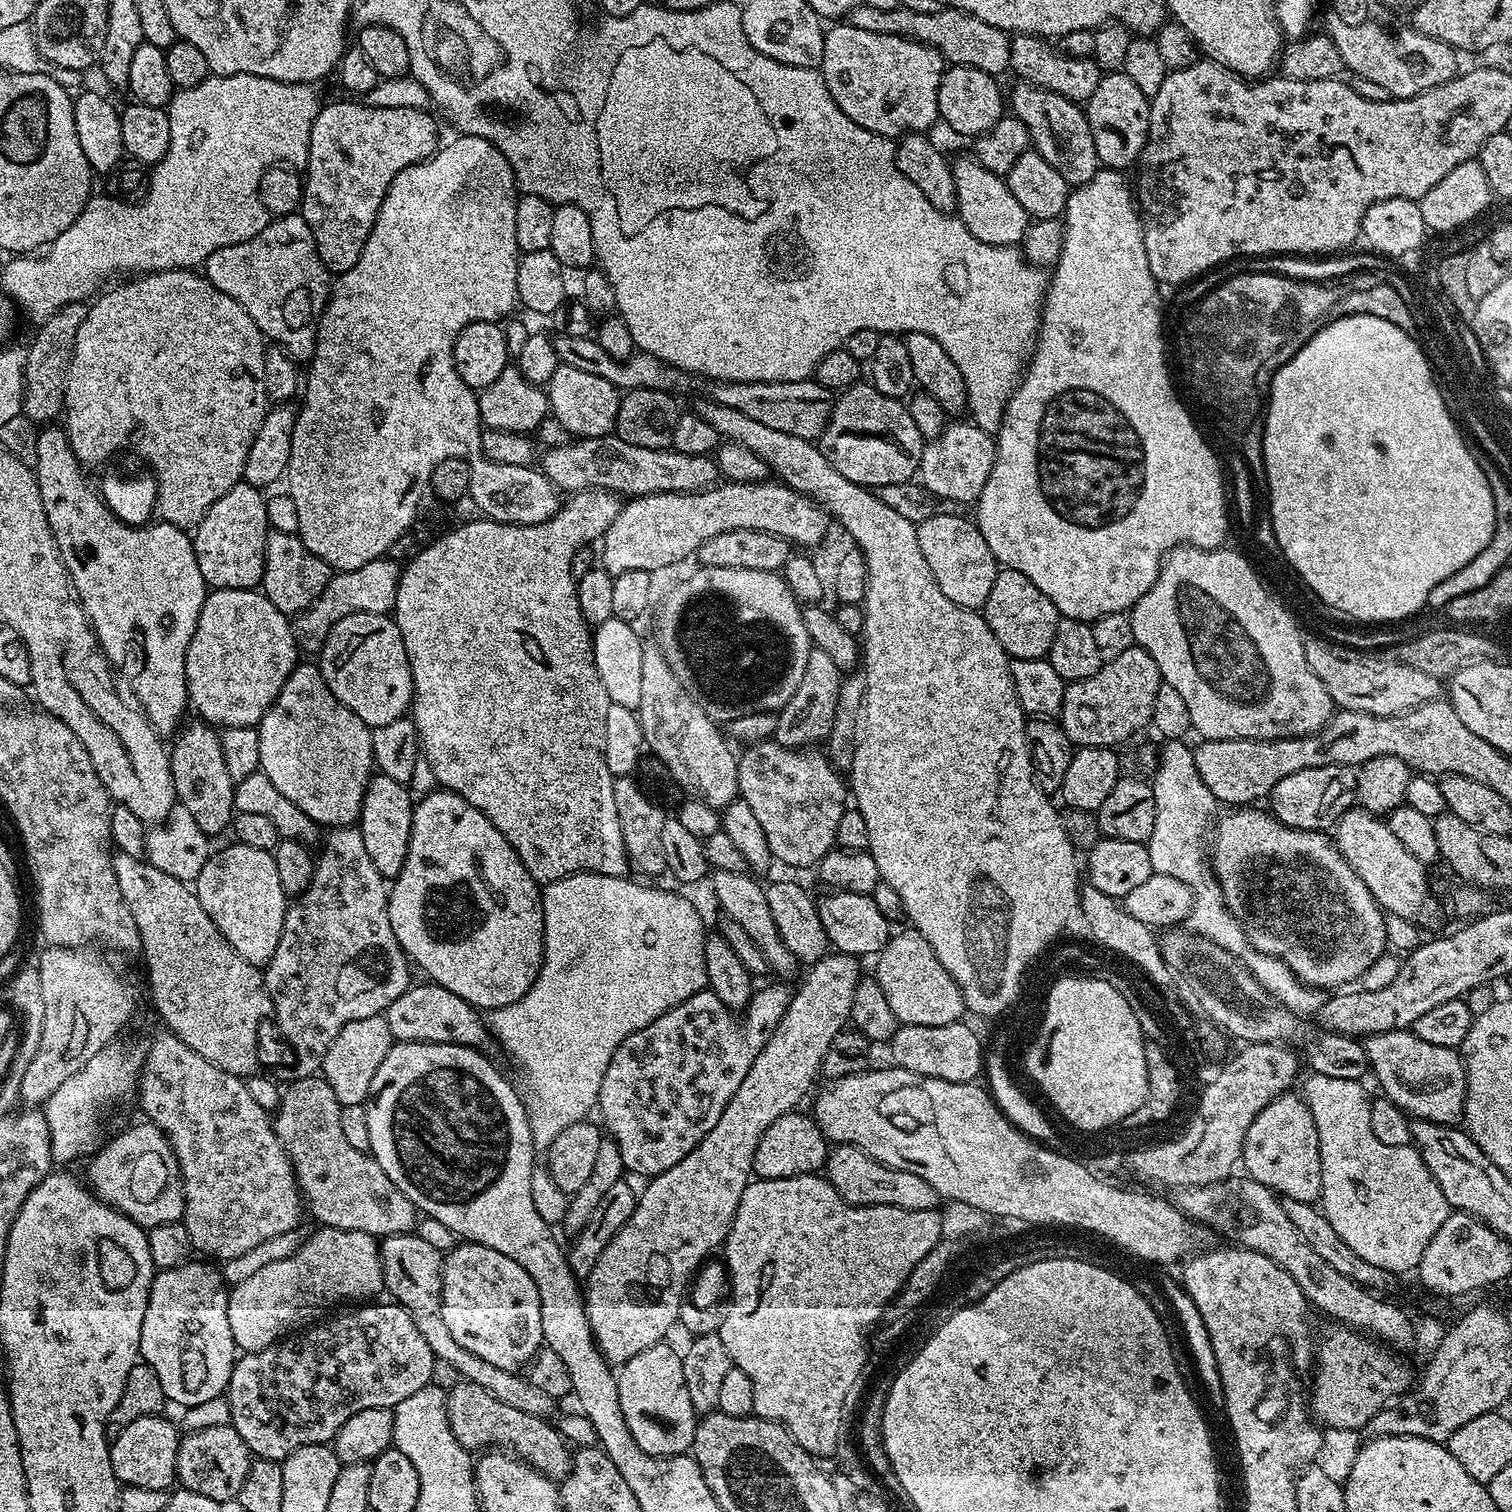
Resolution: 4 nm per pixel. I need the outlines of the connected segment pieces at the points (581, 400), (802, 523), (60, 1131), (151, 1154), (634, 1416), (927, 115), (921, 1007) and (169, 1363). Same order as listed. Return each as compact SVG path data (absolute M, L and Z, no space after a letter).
M560 363L558 370L554 370L554 378L550 378L546 391L550 415L558 418L562 426L566 426L569 437L589 440L615 433L622 392L610 382L606 382L606 378L598 378L574 366Z
M772 478L752 484L720 482L702 492L663 492L629 499L606 530L598 560L611 576L626 574L626 570L652 573L659 567L679 565L691 552L699 553L706 538L726 534L726 530L769 532L808 550L811 544L823 542L828 523L828 513L815 500L801 496L783 482Z
M120 1042L106 1045L78 1074L66 1078L54 1094L50 1094L48 1103L42 1111L50 1126L50 1154L56 1166L68 1166L71 1160L79 1156L87 1157L97 1147L96 1135L100 1132L100 1119L104 1116L107 1104L120 1104L138 1092L138 1077L144 1066L145 1049L123 1048Z
M150 1122L143 1123L118 1133L105 1144L103 1141L95 1149L94 1155L87 1161L86 1184L103 1204L117 1208L139 1228L147 1230L162 1226L162 1222L183 1221L184 1183L178 1162L164 1139L164 1132Z
M668 1342L650 1346L619 1365L616 1381L624 1421L630 1434L634 1434L634 1442L651 1456L683 1456L694 1442L698 1413L686 1391L683 1365L681 1353L676 1353Z
M836 22L824 33L822 62L818 71L824 77L826 90L830 90L830 98L838 102L838 110L842 110L850 122L858 122L858 126L870 130L875 136L899 138L906 132L927 133L928 127L937 123L940 115L938 86L944 77L945 67L942 53L929 44L894 34L873 34L870 30L858 30L847 22Z
M905 927L905 932L889 935L888 945L875 957L875 980L886 994L887 1005L900 1024L914 1026L950 1026L965 1019L966 1009L958 982L950 978L946 966L938 962L930 942L922 938L915 928Z
M196 1258L174 1266L159 1269L152 1277L150 1298L146 1302L146 1314L142 1318L140 1355L162 1382L165 1401L180 1404L181 1409L193 1408L202 1402L221 1399L227 1393L230 1374L238 1359L234 1334L230 1334L228 1317L229 1285L225 1283L221 1269L215 1263L199 1264Z

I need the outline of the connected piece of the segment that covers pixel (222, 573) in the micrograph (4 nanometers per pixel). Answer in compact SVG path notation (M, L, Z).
M241 482L236 484L202 518L192 536L192 545L198 558L198 570L202 570L202 578L209 589L214 588L251 588L255 589L264 578L264 555L266 554L266 538L269 534L266 518L266 496L254 485Z

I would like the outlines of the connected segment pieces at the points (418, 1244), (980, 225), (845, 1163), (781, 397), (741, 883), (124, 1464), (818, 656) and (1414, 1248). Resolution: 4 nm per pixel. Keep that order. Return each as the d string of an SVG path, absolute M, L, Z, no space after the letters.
M412 1232L385 1236L379 1241L379 1245L384 1288L392 1295L389 1297L415 1317L439 1312L444 1269L444 1256L441 1252L434 1250L434 1246Z
M975 159L951 161L954 174L954 190L956 191L955 215L978 238L978 242L986 242L990 246L1010 248L1019 245L1025 239L1030 225L1030 217L1022 210L1018 198L1010 194L1005 177L986 170L976 163Z
M852 1144L835 1145L828 1153L826 1179L838 1190L838 1194L853 1206L894 1206L902 1210L933 1210L942 1197L936 1193L930 1182L918 1178L918 1174L910 1174L902 1170L894 1170L885 1164L879 1164L870 1158L861 1148Z
M815 378L794 382L774 382L773 380L714 380L711 381L710 399L715 404L728 406L730 410L740 410L742 414L770 426L770 430L782 430L782 434L794 434L794 438L819 441L832 413L834 393L822 386Z
M727 870L713 871L710 876L712 892L716 895L721 910L724 911L723 915L729 920L738 922L738 926L742 926L742 930L746 930L746 934L750 934L754 946L758 946L758 950L762 950L769 969L780 975L777 977L788 978L784 976L794 975L796 968L798 969L798 962L794 958L794 954L790 954L786 942L782 942L782 934L778 934L778 926L774 926L774 917L770 914L770 905L766 902L764 893L765 885L759 884L758 881L751 880L751 878L756 879L747 871L740 873L730 873Z
M157 1414L138 1418L135 1422L130 1422L130 1426L122 1430L122 1434L111 1437L108 1450L110 1466L114 1466L114 1474L121 1485L143 1486L146 1490L168 1492L177 1483L178 1446L182 1432L166 1417L167 1415Z
M813 647L807 659L806 672L793 697L778 712L778 726L774 737L777 744L789 750L808 750L819 742L827 741L834 726L834 710L838 710L838 690L842 683L842 673L834 666L825 652Z
M1315 1074L1309 1075L1304 1084L1302 1098L1318 1126L1318 1146L1322 1158L1322 1190L1319 1207L1324 1216L1334 1226L1338 1238L1358 1254L1366 1258L1373 1266L1382 1266L1382 1270L1393 1274L1419 1269L1422 1254L1430 1246L1430 1238L1438 1234L1438 1226L1446 1222L1450 1211L1446 1194L1434 1182L1426 1162L1422 1162L1420 1153L1412 1144L1406 1146L1385 1146L1378 1142L1378 1137L1370 1127L1370 1106L1372 1100L1365 1086L1359 1080L1346 1078L1326 1078Z

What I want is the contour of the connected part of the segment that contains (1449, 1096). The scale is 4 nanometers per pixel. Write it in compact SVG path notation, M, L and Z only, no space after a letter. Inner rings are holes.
M1410 1030L1379 1032L1363 1041L1371 1075L1376 1075L1383 1095L1403 1108L1409 1117L1453 1126L1461 1123L1468 1097L1464 1057L1455 1048L1422 1042Z

